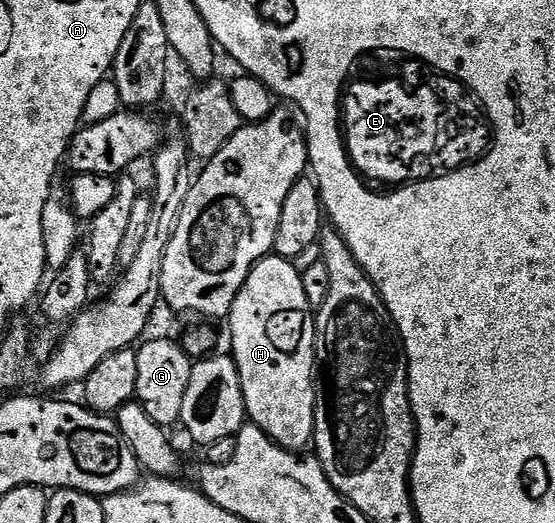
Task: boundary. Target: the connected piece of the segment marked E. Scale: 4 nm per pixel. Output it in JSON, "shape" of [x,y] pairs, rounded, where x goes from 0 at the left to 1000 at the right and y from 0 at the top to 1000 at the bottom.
{"shape":[[[659,92],[656,111],[638,126],[634,149],[620,164],[605,164],[605,260],[613,264],[616,283],[622,285],[622,310],[629,310],[629,319],[638,329],[643,350],[658,361],[665,377],[708,377],[712,371],[739,361],[746,352],[757,352],[768,344],[786,344],[789,337],[807,337],[811,329],[829,321],[843,321],[861,314],[861,306],[885,298],[897,281],[897,243],[895,231],[876,218],[872,187],[858,164],[832,164],[829,153],[818,153],[814,141],[804,134],[778,134],[778,119],[764,105],[750,103],[744,96],[735,99],[735,111],[717,107],[717,99],[685,99],[681,92]]]}

